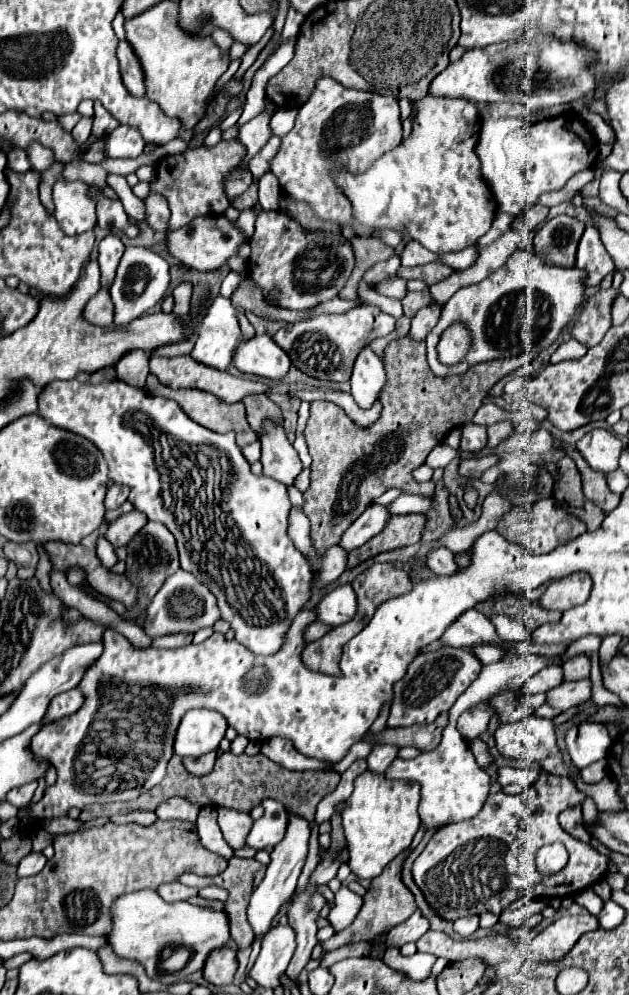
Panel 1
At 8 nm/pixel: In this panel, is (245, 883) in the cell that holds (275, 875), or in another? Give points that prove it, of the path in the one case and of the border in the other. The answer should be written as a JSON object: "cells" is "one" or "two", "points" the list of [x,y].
{"cells":"two","points":[[254,940],[253,930],[250,928],[246,910],[253,891],[259,886],[263,877],[265,877],[266,867]]}

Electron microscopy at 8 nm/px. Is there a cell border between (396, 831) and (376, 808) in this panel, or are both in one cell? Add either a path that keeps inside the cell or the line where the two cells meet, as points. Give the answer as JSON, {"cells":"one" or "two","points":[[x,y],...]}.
{"cells":"one","points":[[381,824]]}

